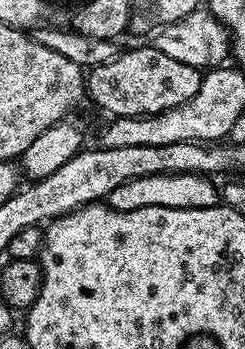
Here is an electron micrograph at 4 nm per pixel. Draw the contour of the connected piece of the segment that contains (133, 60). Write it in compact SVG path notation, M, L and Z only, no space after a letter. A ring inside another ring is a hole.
M145 45L145 47L132 47L121 50L119 55L106 61L104 65L91 68L86 75L86 95L93 99L104 111L109 111L109 116L119 117L122 115L160 115L163 111L174 109L194 93L198 93L198 85L202 71L199 67L182 65L182 61L174 61L174 57L166 57L166 53L159 51L157 47Z

